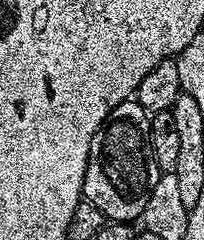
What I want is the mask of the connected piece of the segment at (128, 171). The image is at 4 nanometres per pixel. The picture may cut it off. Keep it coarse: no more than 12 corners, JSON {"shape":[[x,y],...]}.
{"shape":[[113,107],[89,147],[83,200],[135,223],[153,195],[147,110]]}

